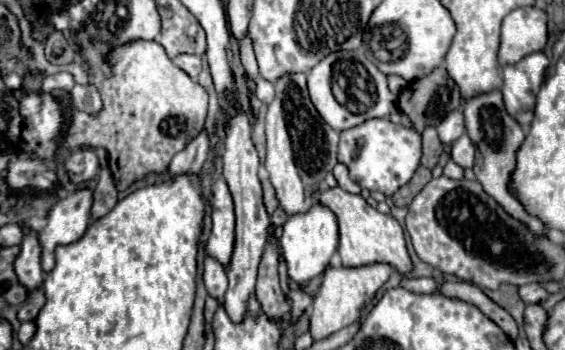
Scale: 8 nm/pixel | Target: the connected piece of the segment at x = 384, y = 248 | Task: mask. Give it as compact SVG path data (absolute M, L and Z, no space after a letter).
M340 186L318 192L318 200L324 202L338 218L340 224L340 246L338 252L342 256L342 266L366 266L366 264L390 264L400 274L412 270L412 260L406 248L404 230L396 218L390 214L380 214L376 208L368 206L360 194L344 192Z

